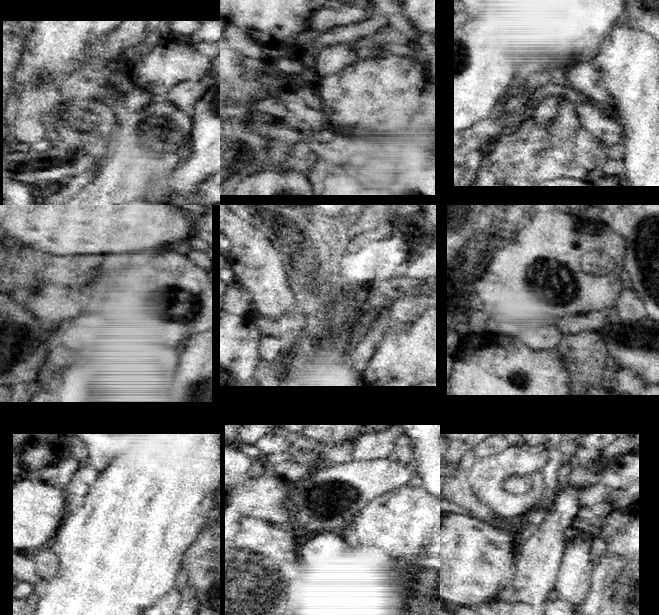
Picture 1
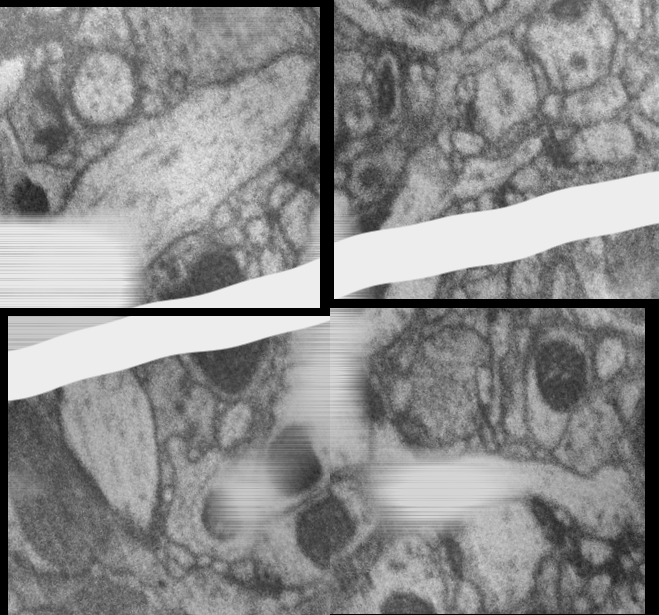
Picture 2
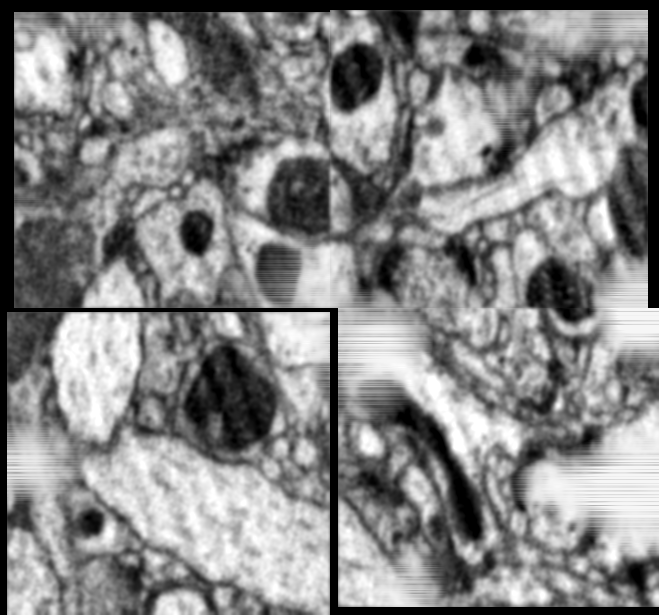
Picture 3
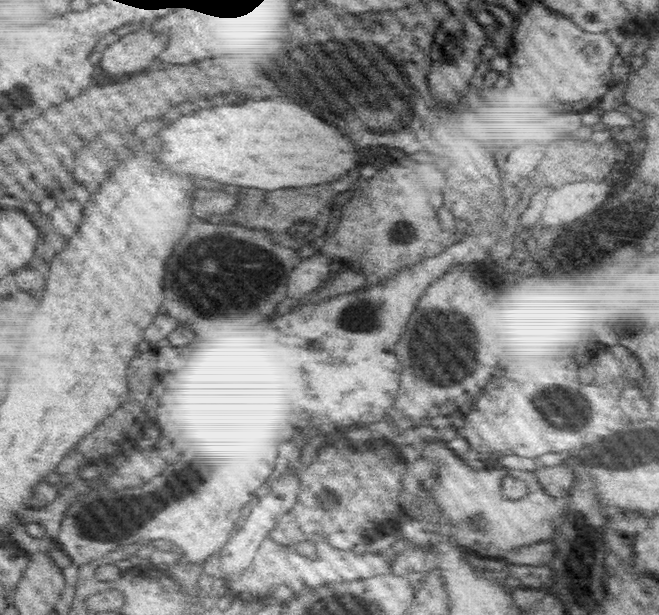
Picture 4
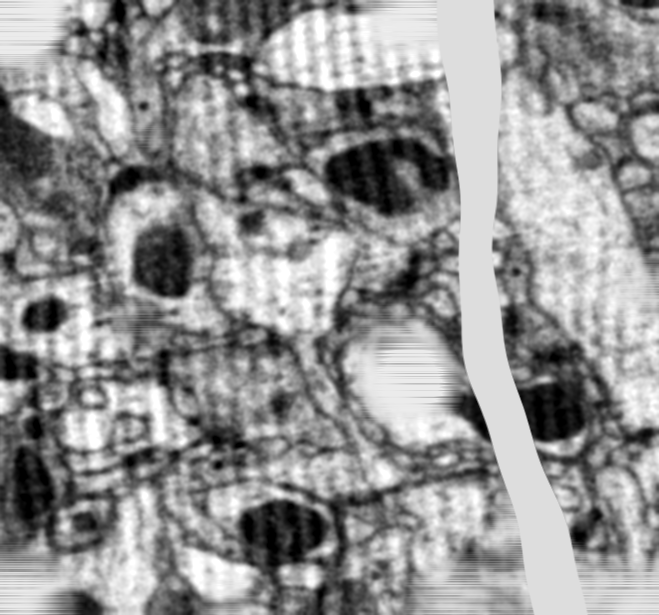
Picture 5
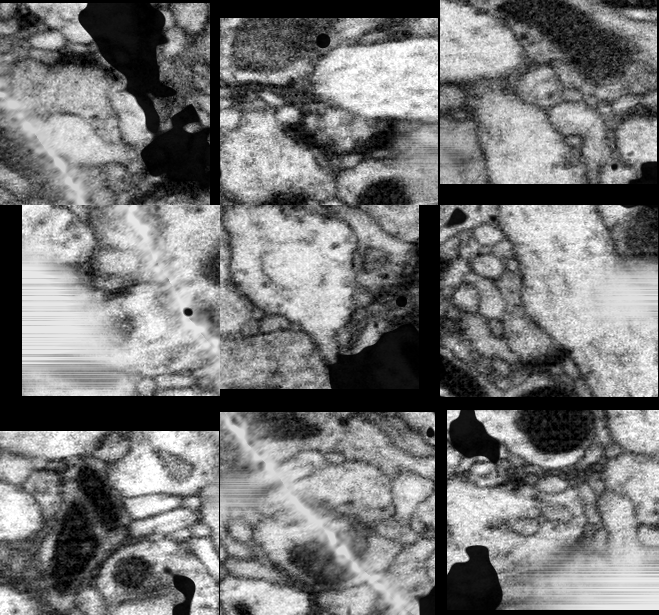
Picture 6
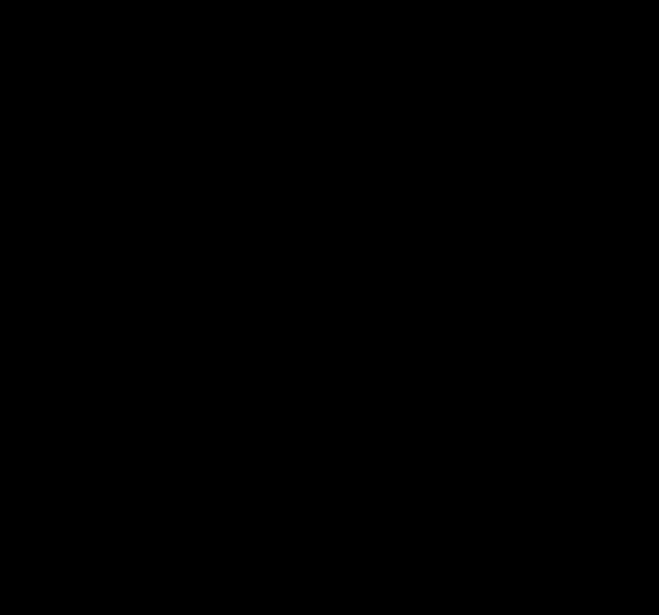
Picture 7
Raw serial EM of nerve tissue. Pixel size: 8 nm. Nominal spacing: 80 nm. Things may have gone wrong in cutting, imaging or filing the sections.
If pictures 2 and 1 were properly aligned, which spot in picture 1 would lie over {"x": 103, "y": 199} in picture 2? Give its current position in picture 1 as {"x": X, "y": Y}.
{"x": 128, "y": 495}

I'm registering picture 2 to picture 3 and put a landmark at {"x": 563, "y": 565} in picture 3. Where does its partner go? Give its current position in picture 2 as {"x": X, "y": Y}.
{"x": 501, "y": 39}

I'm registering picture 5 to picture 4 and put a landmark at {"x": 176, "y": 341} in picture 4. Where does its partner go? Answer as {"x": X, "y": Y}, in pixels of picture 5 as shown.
{"x": 445, "y": 242}

